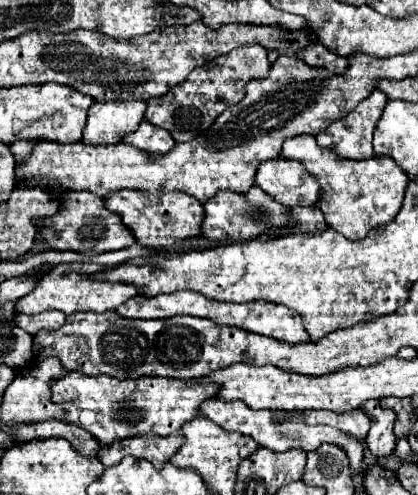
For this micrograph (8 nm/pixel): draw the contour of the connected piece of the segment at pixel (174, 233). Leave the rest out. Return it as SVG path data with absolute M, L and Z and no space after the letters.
M121 190L109 198L105 198L105 206L109 210L121 214L127 228L133 230L137 242L143 248L169 250L185 240L193 240L201 236L201 224L205 218L205 208L197 198L181 194L181 192L157 192L157 194L137 194L135 190Z

